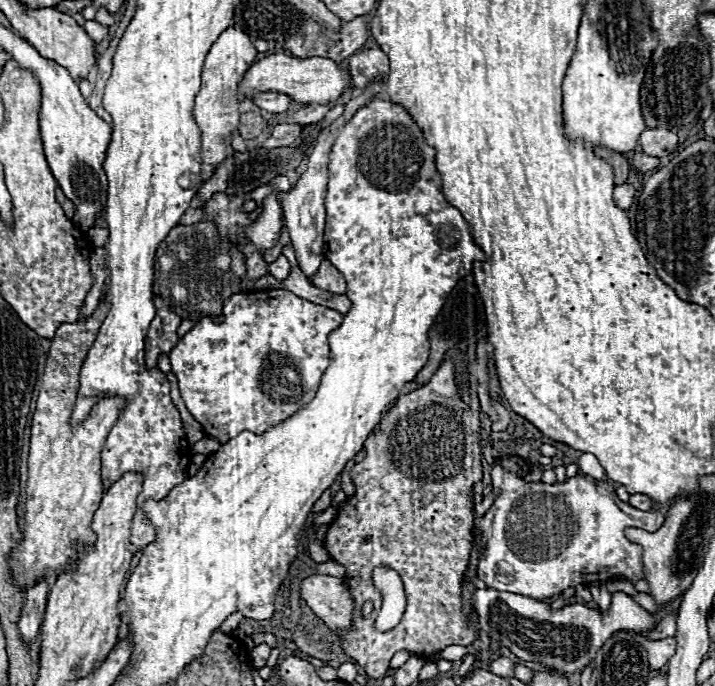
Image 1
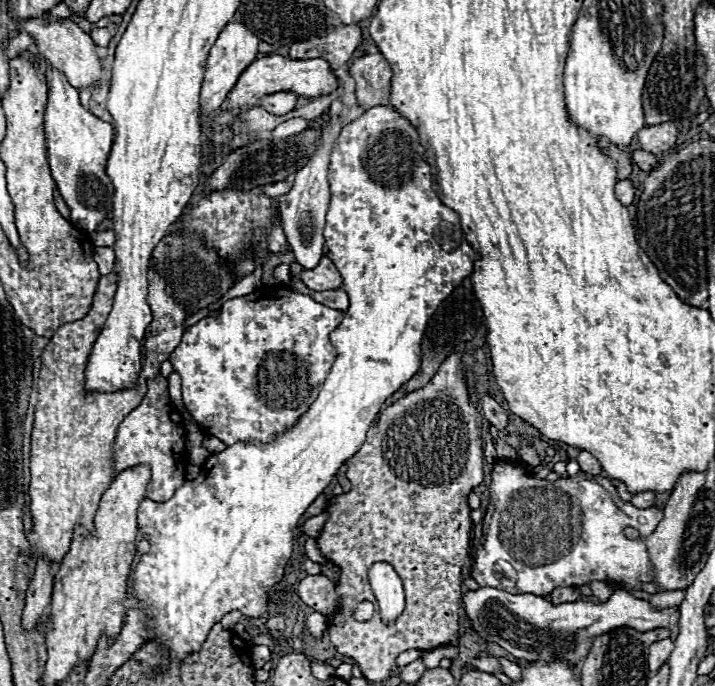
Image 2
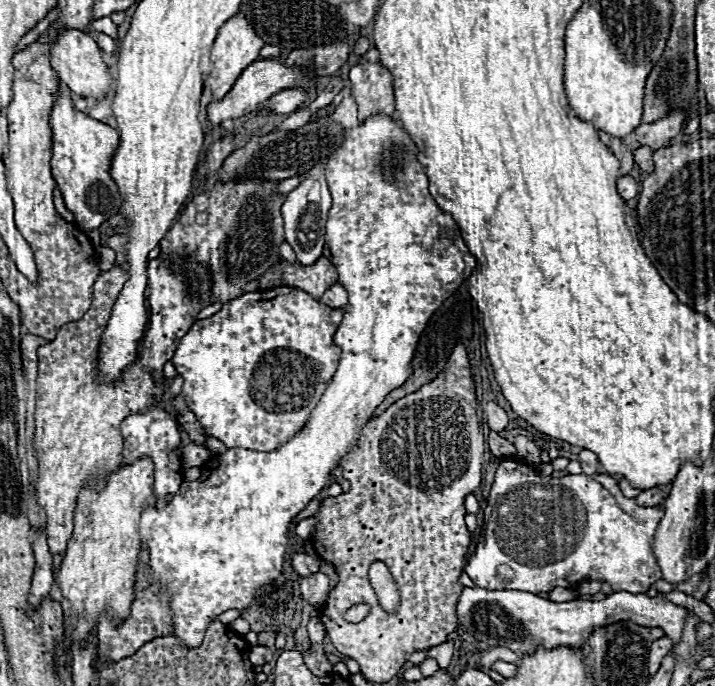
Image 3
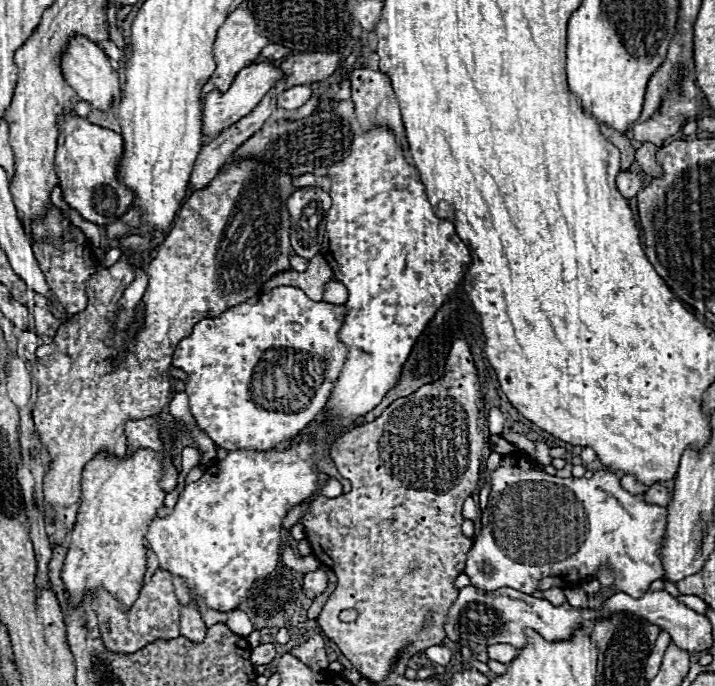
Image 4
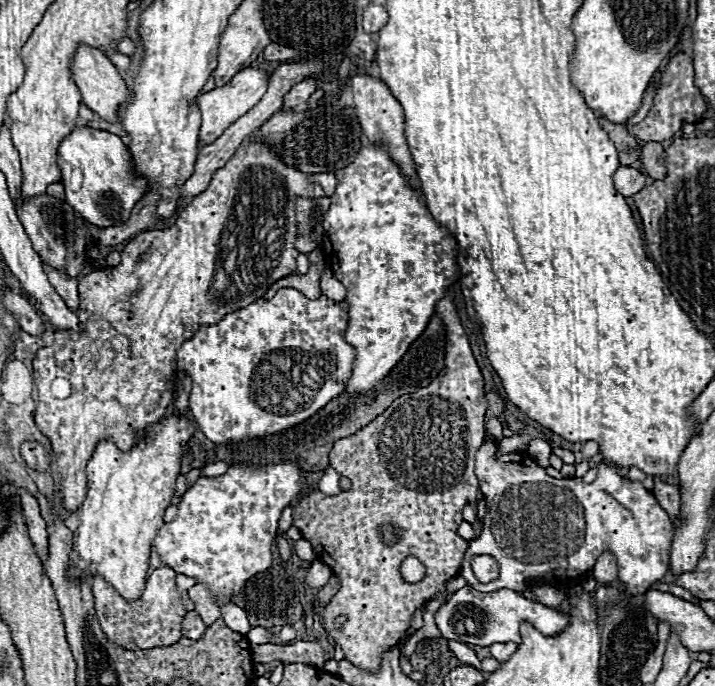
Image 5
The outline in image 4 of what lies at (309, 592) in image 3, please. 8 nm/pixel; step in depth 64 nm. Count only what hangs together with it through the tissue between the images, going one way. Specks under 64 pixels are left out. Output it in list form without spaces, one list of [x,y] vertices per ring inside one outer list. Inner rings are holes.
[[[320,566],[320,568],[312,570],[312,572],[306,572],[302,586],[304,586],[306,596],[316,598],[318,594],[322,594],[326,590],[326,584],[328,584],[328,576],[326,576],[326,570]]]

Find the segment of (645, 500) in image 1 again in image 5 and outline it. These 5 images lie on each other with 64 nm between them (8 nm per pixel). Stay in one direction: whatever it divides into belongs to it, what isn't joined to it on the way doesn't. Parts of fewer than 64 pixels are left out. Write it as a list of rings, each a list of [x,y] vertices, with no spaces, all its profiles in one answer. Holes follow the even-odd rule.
[[[656,480],[654,488],[652,488],[652,494],[660,502],[660,506],[668,512],[672,522],[676,522],[680,518],[680,506],[682,506],[682,490],[680,490],[680,486],[664,484],[662,480]]]

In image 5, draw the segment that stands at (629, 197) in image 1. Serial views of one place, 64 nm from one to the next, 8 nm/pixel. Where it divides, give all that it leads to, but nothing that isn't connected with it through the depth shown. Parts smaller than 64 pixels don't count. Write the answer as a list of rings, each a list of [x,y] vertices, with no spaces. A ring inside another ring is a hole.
[[[620,166],[614,172],[614,186],[622,196],[634,196],[644,188],[644,184],[646,184],[646,176],[632,166]]]

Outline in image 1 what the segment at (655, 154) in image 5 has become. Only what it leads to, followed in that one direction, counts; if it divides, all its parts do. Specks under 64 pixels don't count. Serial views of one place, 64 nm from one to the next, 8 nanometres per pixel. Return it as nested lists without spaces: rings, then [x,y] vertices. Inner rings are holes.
[[[636,152],[636,154],[632,156],[632,164],[634,164],[638,170],[648,172],[648,170],[654,170],[654,168],[660,164],[660,160],[654,158],[654,156],[646,156],[646,154],[642,154],[642,152]]]

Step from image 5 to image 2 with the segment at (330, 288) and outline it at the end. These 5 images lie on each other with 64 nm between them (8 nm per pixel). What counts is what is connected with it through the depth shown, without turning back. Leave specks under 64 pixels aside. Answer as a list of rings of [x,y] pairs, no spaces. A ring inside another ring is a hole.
[[[342,288],[326,290],[326,292],[314,292],[312,298],[320,304],[326,304],[328,308],[334,308],[334,310],[346,310],[348,308],[348,296]]]

